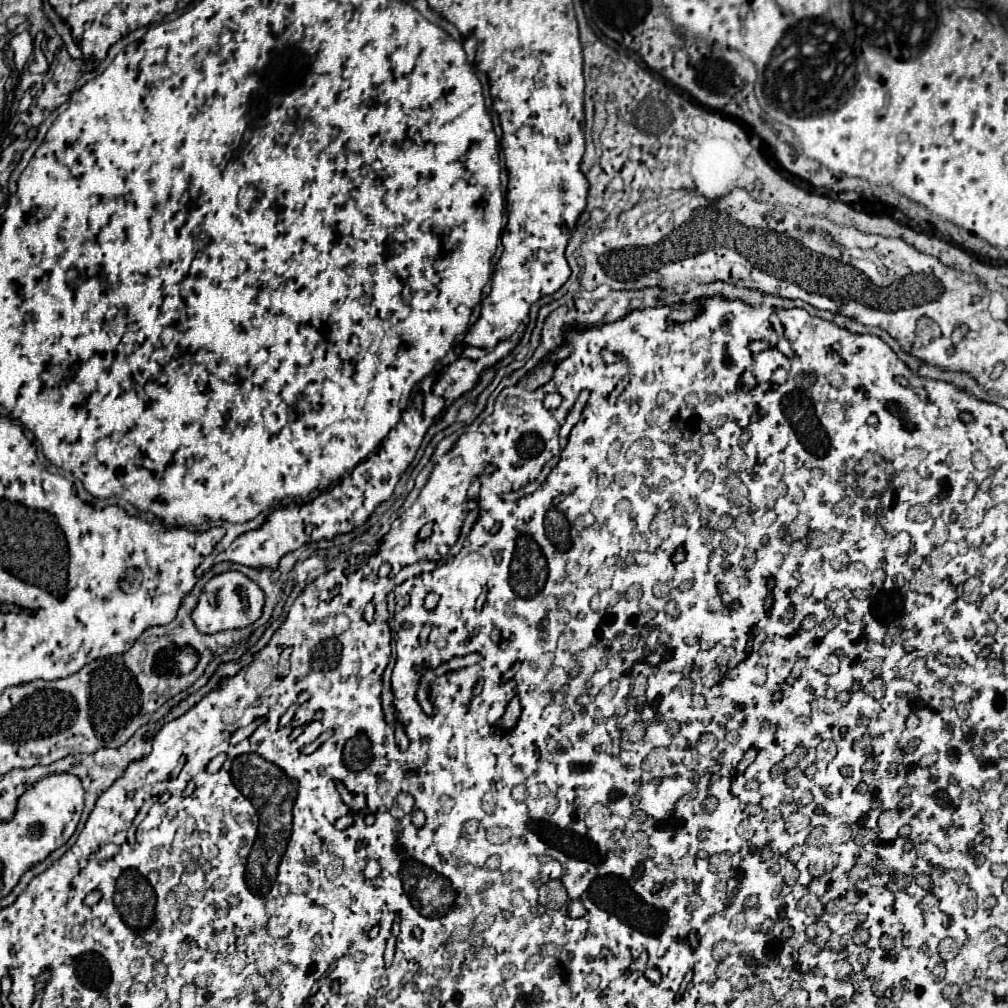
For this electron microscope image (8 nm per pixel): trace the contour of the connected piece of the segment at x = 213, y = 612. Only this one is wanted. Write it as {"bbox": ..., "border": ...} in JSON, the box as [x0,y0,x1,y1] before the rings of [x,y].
{"bbox":[190,570,264,634],"border":[[[228,570],[228,572],[212,576],[206,582],[206,586],[198,598],[198,604],[190,616],[200,632],[214,634],[220,630],[242,628],[242,626],[252,624],[254,620],[260,618],[262,606],[264,606],[264,592],[260,590],[260,586],[256,582],[252,582],[248,576],[244,576],[242,572]]]}

